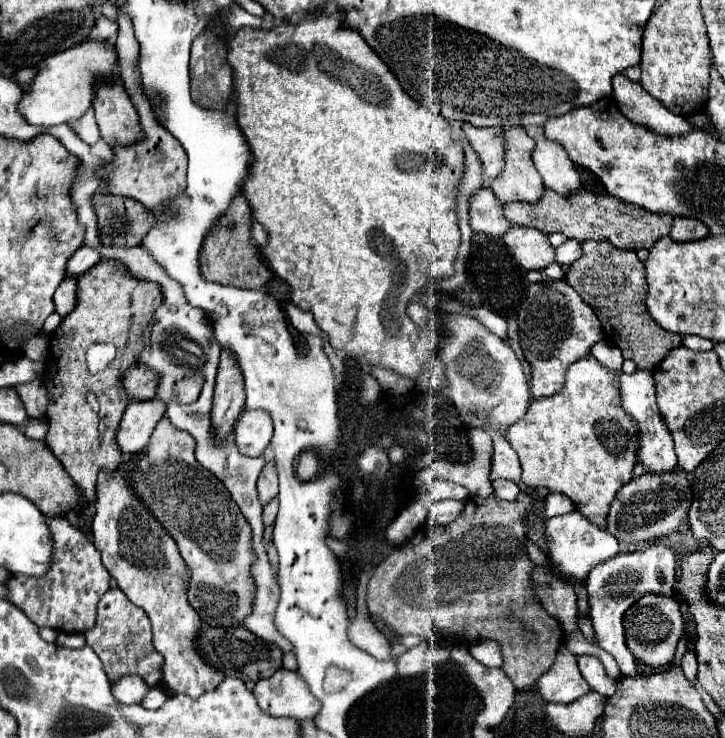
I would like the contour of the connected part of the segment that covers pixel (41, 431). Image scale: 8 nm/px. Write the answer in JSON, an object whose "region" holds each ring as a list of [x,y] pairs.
{"region":[[[30,418],[26,428],[24,428],[26,438],[34,438],[34,440],[46,440],[46,420],[44,418]]]}

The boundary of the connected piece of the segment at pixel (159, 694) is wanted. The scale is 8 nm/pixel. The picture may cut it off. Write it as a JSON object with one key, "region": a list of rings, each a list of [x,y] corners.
{"region":[[[154,686],[154,688],[150,688],[148,690],[148,694],[144,696],[144,700],[142,700],[142,706],[144,708],[160,708],[164,702],[166,702],[166,694],[164,694],[164,690],[160,690],[158,686]]]}

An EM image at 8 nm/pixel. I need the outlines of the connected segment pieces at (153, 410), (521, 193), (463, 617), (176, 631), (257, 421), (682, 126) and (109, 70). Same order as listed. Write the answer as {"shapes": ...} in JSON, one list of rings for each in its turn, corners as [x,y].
{"shapes":[[[[158,400],[130,402],[118,430],[118,446],[122,454],[144,450],[146,442],[150,442],[150,434],[154,432],[154,426],[162,420],[164,412],[166,412],[166,404]]],[[[522,126],[506,128],[506,168],[490,188],[502,202],[540,202],[544,186],[532,162],[534,138]]],[[[520,490],[514,502],[502,500],[496,494],[488,498],[470,496],[462,516],[448,526],[432,522],[422,524],[406,544],[396,546],[372,572],[368,584],[368,610],[400,636],[416,634],[430,642],[438,642],[440,632],[446,628],[454,632],[456,640],[496,640],[502,646],[502,670],[510,676],[514,686],[522,690],[534,684],[554,664],[564,636],[560,624],[544,610],[536,594],[536,582],[532,578],[534,562],[526,554],[526,516],[532,508],[534,498],[526,490]]],[[[120,464],[114,474],[98,474],[92,518],[92,534],[96,530],[94,546],[100,550],[102,564],[110,576],[116,578],[118,588],[152,620],[154,648],[164,656],[162,682],[172,692],[198,698],[214,690],[224,680],[224,674],[208,664],[198,648],[202,620],[188,602],[186,582],[190,580],[190,570],[186,570],[186,562],[182,562],[174,538],[166,534],[166,528],[142,506],[134,490],[130,490],[126,466],[130,464]]],[[[244,410],[234,426],[236,444],[246,456],[260,456],[272,438],[272,416],[266,410]]],[[[616,74],[612,78],[612,88],[612,96],[618,102],[620,112],[634,124],[648,126],[650,130],[666,136],[678,136],[692,130],[682,116],[666,110],[656,98],[650,98],[640,82],[632,82],[624,74]]],[[[86,40],[78,46],[58,52],[40,62],[38,76],[34,78],[30,92],[20,102],[20,112],[30,124],[38,126],[54,126],[82,118],[92,108],[90,102],[94,102],[94,78],[98,78],[98,74],[110,74],[110,78],[114,78],[116,66],[116,48],[106,40]]]]}

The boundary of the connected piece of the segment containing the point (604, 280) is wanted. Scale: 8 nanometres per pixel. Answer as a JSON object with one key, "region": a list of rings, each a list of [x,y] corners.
{"region":[[[586,240],[582,242],[582,258],[576,260],[574,264],[570,264],[568,272],[566,272],[566,280],[568,284],[582,296],[582,300],[586,304],[590,304],[600,322],[602,322],[602,330],[604,330],[604,340],[612,346],[618,346],[622,350],[622,356],[632,360],[640,370],[654,370],[658,368],[658,362],[662,362],[662,356],[666,356],[670,350],[678,348],[682,344],[682,336],[680,334],[672,334],[668,330],[664,330],[662,326],[658,326],[652,318],[650,312],[646,310],[646,272],[644,272],[644,264],[638,260],[636,252],[632,250],[620,250],[616,246],[612,246],[606,240]]]}

